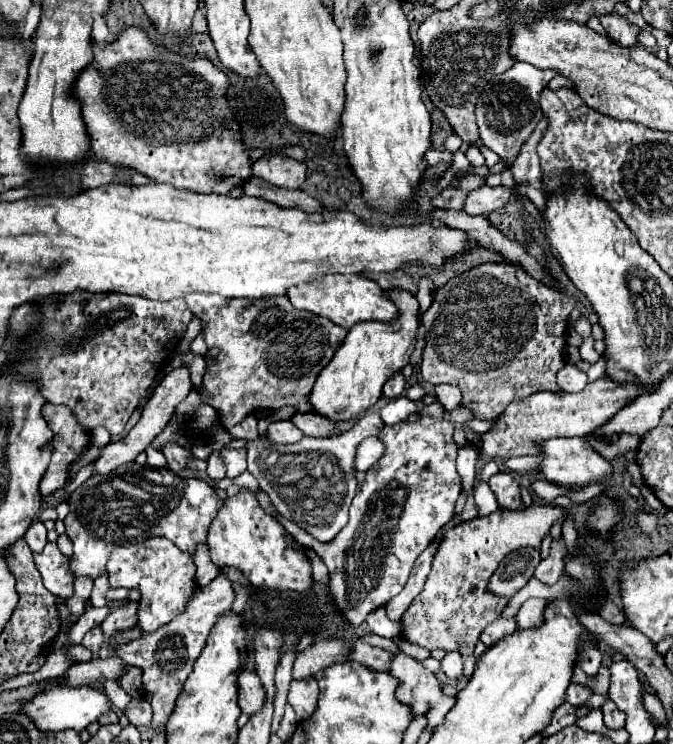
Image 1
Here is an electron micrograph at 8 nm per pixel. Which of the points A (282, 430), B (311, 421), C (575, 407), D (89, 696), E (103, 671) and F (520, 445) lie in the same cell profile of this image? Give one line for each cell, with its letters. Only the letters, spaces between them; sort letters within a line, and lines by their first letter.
A
B
C F
D
E

